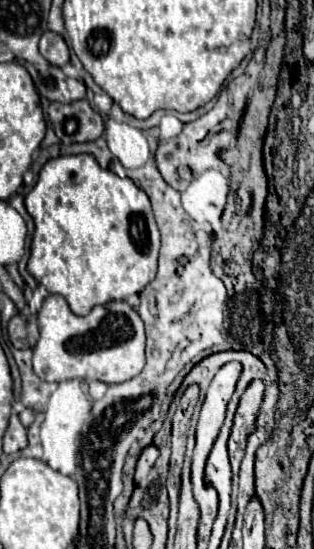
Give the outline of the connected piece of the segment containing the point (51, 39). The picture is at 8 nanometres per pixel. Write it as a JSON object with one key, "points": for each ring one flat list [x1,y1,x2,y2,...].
{"points":[[46,31,42,35,40,53,48,63,52,63,56,67,64,67,70,61,70,51,68,51,66,41,58,33,52,33,52,31]]}

